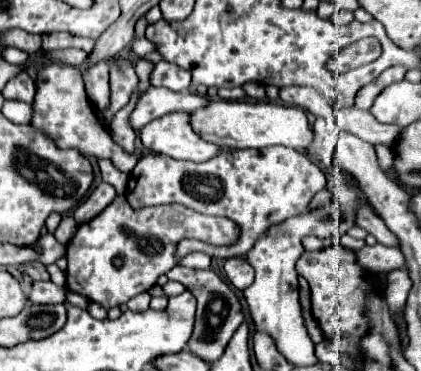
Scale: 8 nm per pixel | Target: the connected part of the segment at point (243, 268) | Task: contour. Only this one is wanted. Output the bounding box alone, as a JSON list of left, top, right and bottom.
[224,257,254,291]

